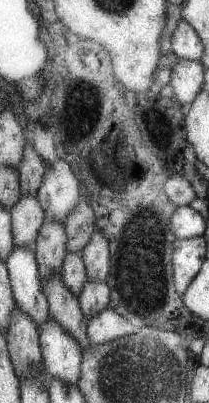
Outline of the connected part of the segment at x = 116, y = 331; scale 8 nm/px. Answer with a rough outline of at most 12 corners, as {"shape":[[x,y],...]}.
{"shape":[[111,307],[88,320],[88,337],[102,345],[138,328]]}

